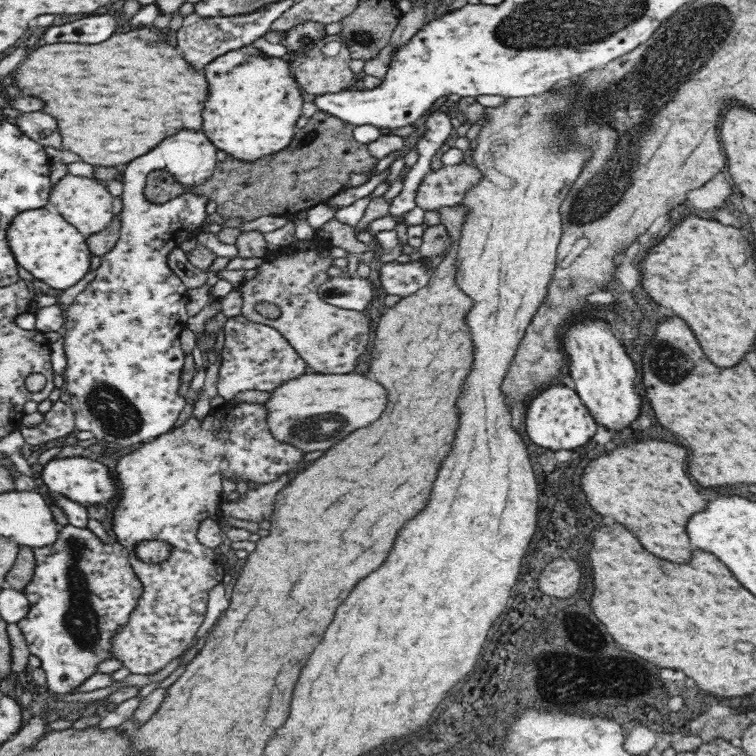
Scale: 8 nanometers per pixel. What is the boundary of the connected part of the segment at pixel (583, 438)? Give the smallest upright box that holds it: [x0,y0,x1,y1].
[526,385,597,450]

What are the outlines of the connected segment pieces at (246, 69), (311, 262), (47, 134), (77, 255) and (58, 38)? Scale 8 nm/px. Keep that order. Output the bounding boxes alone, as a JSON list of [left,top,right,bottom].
[[204,46,308,161],[238,236,372,374],[16,112,62,150],[7,208,92,291],[40,14,119,44]]

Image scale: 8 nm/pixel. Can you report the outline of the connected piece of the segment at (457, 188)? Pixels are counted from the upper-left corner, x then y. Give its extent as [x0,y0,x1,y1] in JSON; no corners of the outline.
[416,163,484,211]

